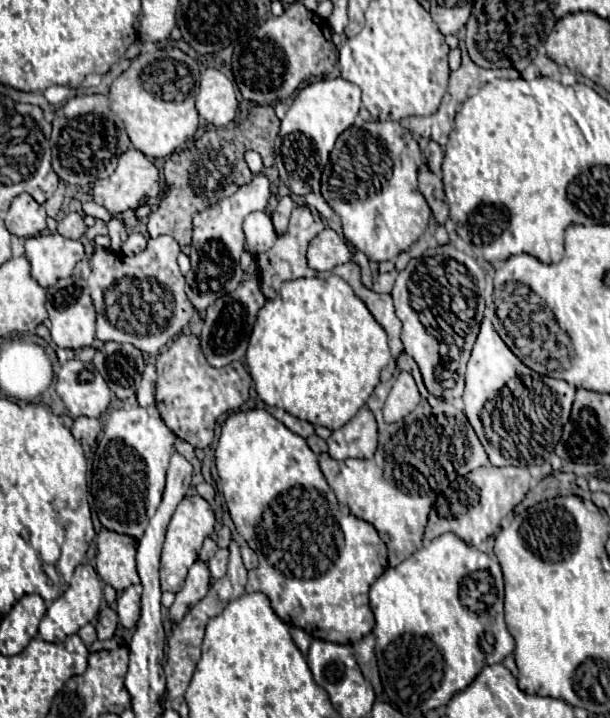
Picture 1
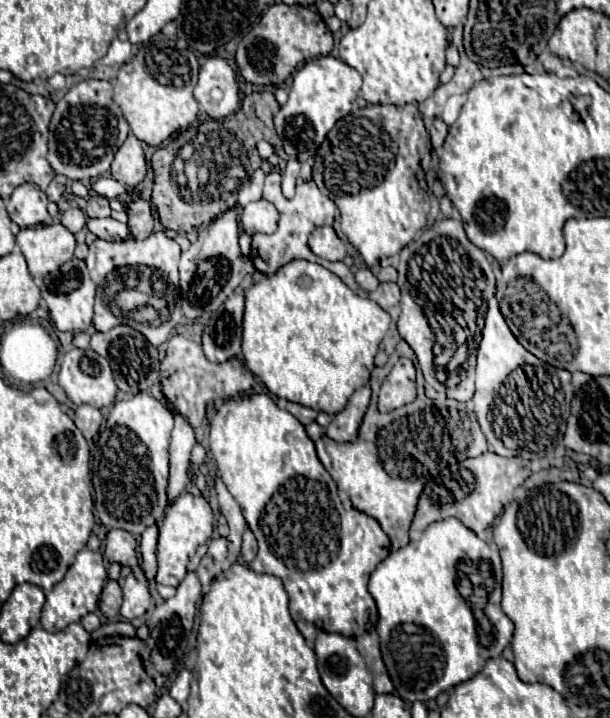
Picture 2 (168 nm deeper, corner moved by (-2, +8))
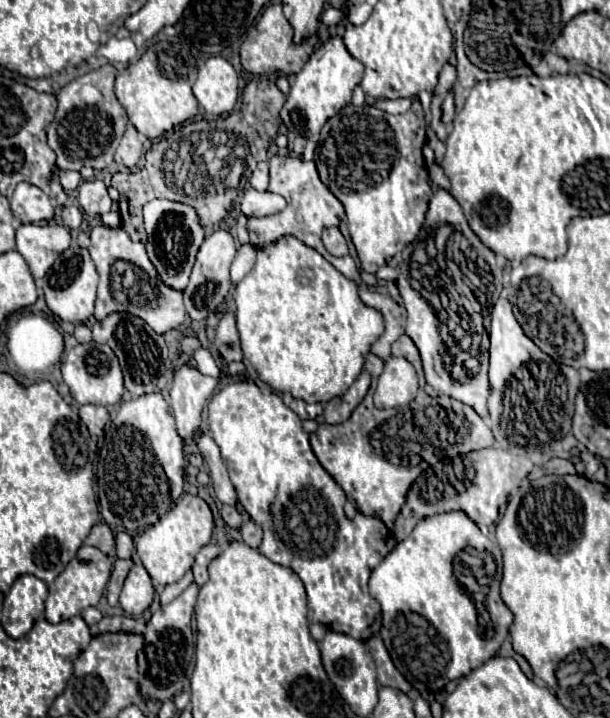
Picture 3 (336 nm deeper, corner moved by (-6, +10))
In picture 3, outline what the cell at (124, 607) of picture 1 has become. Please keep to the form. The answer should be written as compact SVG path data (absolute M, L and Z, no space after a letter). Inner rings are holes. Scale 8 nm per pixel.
M135 563L121 589L119 605L123 607L127 615L139 617L151 605L153 595L155 593L153 593L153 583L151 583L149 573L143 569L141 563Z

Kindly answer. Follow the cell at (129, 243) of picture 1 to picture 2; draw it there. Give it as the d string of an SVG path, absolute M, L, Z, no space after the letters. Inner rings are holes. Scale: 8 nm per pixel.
M108 217L103 219L89 218L87 219L87 229L91 233L95 233L101 239L107 241L125 241L131 239L131 233L127 229L127 225L121 225L121 222Z

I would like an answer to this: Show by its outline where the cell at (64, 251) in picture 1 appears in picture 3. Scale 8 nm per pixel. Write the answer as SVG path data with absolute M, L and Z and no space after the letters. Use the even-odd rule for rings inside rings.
M23 223L17 229L17 251L29 265L35 279L43 277L55 263L59 253L67 249L71 235L63 225L33 225Z

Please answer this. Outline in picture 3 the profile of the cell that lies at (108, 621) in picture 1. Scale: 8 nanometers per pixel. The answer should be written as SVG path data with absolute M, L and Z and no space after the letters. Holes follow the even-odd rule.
M113 571L111 579L109 579L109 583L107 583L107 601L109 601L109 605L113 605L113 607L119 603L119 591L121 591L121 587L123 587L125 577L127 577L125 573Z

